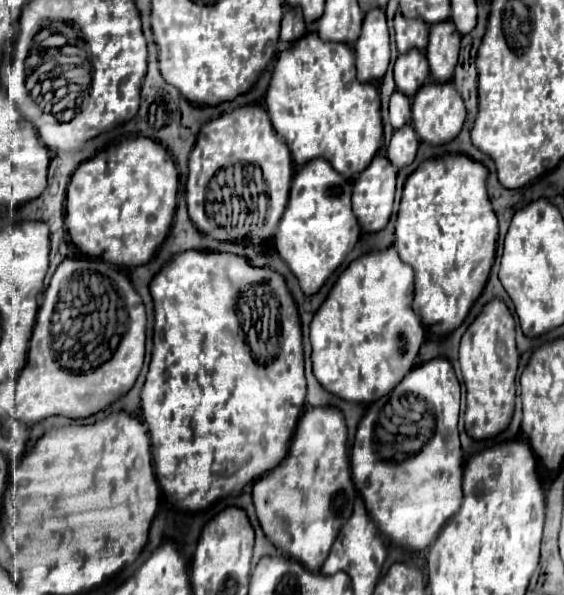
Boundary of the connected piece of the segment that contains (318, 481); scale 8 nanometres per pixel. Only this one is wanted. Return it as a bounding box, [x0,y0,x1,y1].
[253,406,353,572]

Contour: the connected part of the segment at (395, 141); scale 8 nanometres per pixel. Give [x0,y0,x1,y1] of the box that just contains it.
[387,124,419,168]

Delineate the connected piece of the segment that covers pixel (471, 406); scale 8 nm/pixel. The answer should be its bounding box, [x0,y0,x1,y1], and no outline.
[459,298,519,438]

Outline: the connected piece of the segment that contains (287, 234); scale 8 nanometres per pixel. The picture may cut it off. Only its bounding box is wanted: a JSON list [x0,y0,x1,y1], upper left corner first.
[275,158,359,296]

